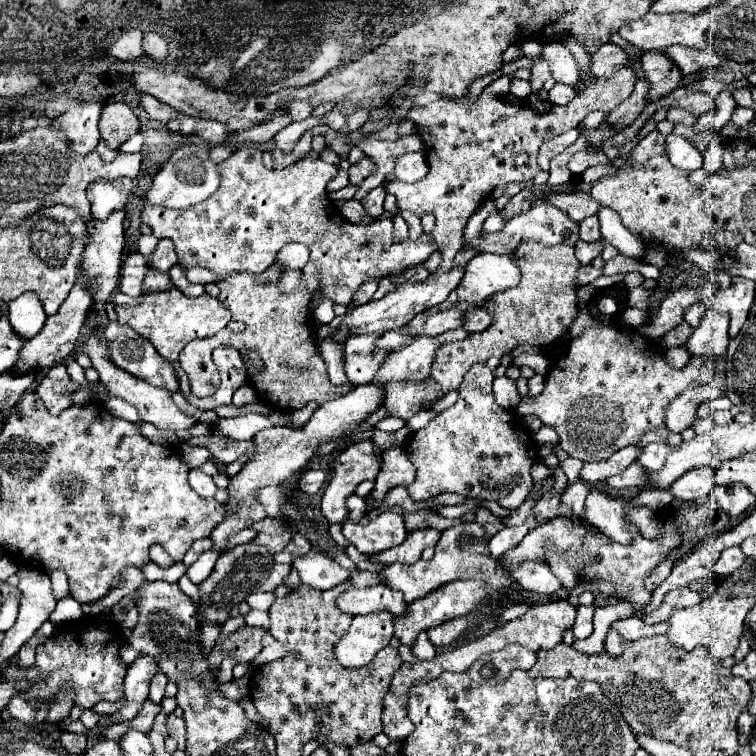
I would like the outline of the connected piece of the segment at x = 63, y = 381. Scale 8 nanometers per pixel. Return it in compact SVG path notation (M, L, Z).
M56 364L48 370L48 374L38 384L40 398L44 400L50 414L58 416L62 410L74 406L72 394L78 390L78 384L68 376L64 364Z

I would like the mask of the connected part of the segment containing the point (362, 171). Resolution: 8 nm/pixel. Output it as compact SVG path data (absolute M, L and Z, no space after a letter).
M364 156L360 162L356 162L356 164L352 164L352 166L348 168L350 184L360 184L364 178L368 178L368 176L374 174L374 172L376 172L376 164L374 164L368 156Z

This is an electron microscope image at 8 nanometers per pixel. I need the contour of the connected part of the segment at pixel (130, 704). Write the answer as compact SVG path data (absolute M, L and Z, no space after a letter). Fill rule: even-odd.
M140 654L136 662L128 668L128 674L124 680L124 708L112 716L100 716L100 726L106 728L110 726L110 722L134 718L134 714L148 698L148 686L156 672L158 672L158 664L154 662L154 658Z

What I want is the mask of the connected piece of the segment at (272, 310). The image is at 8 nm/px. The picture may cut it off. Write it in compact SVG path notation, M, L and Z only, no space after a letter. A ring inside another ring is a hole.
M308 262L302 270L302 284L292 294L280 294L276 284L260 286L252 274L230 274L224 282L218 282L220 296L218 300L228 306L232 312L232 320L240 320L246 324L242 334L222 330L214 338L210 338L212 346L234 346L240 352L256 352L264 360L264 370L260 374L248 372L248 380L258 392L260 400L272 406L272 410L294 412L306 406L308 402L324 404L334 400L346 390L352 390L352 384L334 386L328 380L328 372L324 360L318 350L318 342L314 338L314 324L310 318L310 294L318 290L318 270L314 262Z

